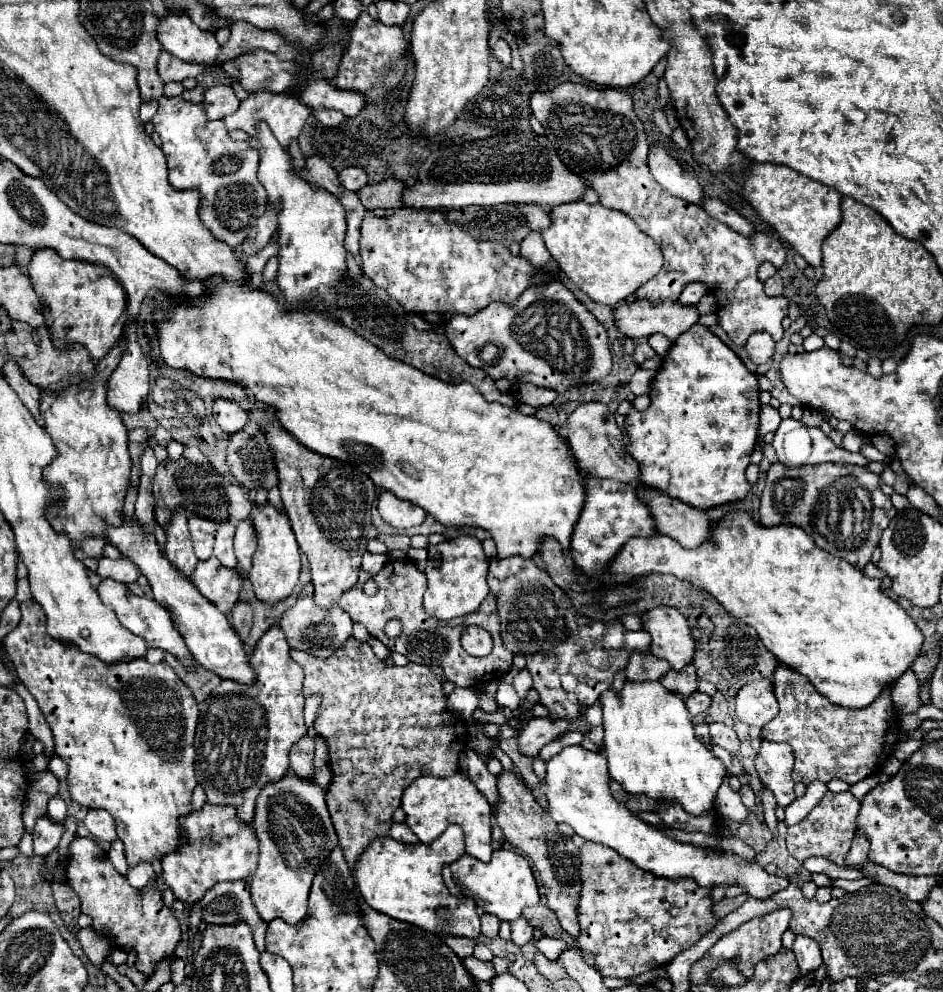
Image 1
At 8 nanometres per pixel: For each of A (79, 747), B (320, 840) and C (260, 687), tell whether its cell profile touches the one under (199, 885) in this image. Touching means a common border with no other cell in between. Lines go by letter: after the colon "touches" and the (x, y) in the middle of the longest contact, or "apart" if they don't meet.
A: touches (180, 835)
B: touches (257, 849)
C: touches (234, 806)

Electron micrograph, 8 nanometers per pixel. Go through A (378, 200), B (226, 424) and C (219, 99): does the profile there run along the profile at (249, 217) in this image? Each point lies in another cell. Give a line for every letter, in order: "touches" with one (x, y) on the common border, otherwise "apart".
A: apart
B: apart
C: touches (206, 114)

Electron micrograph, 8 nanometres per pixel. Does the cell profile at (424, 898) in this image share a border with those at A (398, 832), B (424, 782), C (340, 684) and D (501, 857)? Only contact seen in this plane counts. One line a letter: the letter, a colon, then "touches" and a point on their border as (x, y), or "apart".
A: touches (402, 841)
B: touches (444, 830)
C: touches (365, 848)
D: touches (470, 898)

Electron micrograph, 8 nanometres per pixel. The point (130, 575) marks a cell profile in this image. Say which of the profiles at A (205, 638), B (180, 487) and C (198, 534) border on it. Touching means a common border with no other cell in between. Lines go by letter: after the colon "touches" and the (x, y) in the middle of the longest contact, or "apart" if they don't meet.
A: touches (132, 562)
B: apart
C: apart

